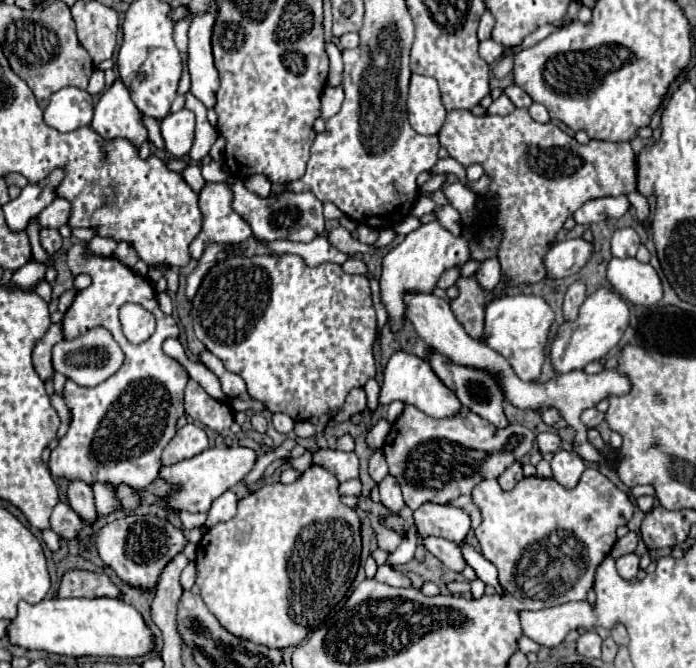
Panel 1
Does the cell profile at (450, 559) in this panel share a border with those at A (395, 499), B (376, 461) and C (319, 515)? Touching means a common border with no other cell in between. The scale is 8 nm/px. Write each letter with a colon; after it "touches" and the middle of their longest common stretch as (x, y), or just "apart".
A: apart
B: apart
C: apart

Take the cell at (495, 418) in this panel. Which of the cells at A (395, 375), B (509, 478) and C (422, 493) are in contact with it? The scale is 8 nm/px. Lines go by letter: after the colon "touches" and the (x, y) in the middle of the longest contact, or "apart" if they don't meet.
A: touches (444, 384)
B: apart
C: touches (484, 418)

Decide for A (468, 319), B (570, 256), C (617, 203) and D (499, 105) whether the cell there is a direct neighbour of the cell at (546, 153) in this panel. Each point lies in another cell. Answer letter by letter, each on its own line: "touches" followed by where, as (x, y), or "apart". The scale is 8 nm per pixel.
A: touches (505, 281)
B: touches (544, 254)
C: touches (594, 199)
D: touches (502, 115)

